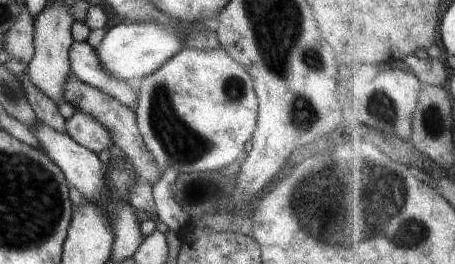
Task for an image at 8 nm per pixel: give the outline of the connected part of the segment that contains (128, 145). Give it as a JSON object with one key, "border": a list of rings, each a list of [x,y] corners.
{"border":[[[72,73],[66,77],[61,95],[64,102],[73,105],[74,110],[93,116],[108,131],[111,146],[117,146],[124,152],[125,158],[133,164],[135,173],[141,181],[153,185],[160,178],[162,170],[157,167],[152,153],[145,147],[145,142],[138,132],[135,114],[132,109],[118,103],[115,98],[108,96],[105,92],[83,83]]]}

